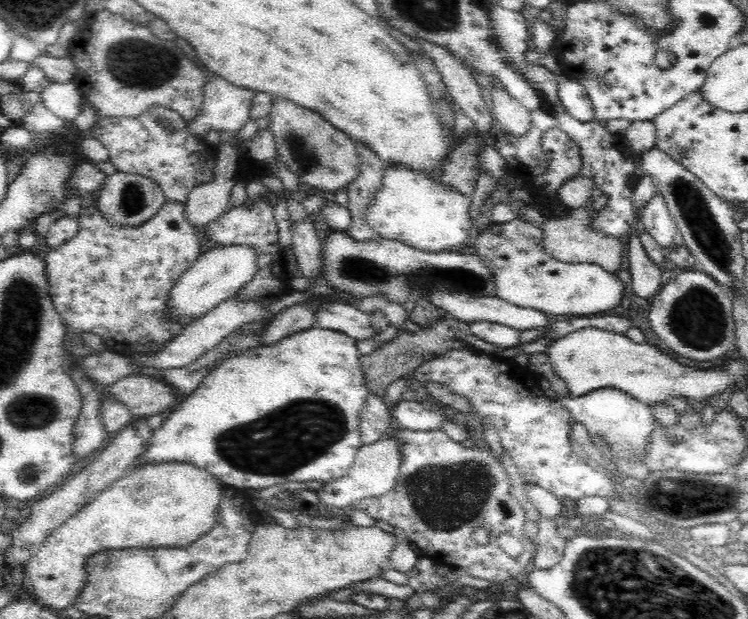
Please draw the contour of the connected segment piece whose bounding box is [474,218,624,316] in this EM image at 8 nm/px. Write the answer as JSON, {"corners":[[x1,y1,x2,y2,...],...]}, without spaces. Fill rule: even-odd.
{"corners":[[515,218,500,225,492,222,487,229,476,237,474,252,490,269,498,298,519,307,536,308,546,314,576,314,576,316,606,312,620,304,624,294,624,283,616,272,606,271,598,263,568,263,552,258,541,246,543,239,541,226]]}

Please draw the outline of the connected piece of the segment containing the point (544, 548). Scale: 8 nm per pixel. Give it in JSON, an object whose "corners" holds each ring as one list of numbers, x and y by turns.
{"corners":[[539,513,537,518,538,532,533,545,535,548,535,555,531,563,531,569,546,570,558,566,562,562,563,550,565,549,567,541,562,539,556,528,559,526,551,520]]}

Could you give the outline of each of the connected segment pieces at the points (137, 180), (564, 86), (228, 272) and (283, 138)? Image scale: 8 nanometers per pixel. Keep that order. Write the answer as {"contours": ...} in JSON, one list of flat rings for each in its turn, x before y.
{"contours":[[[116,171,105,177,96,206,113,226,142,226,158,214,166,201,162,189,152,179,139,174]],[[559,77,558,95,570,116,581,122,595,121,595,109,583,84,570,77]],[[228,245,205,249,196,262,182,273,170,290,168,302,168,319,188,322,200,318,225,300,234,298,235,294,248,285,258,270,256,253,246,245]],[[274,97,269,116,275,139,278,160,299,176,301,182,327,192,335,192,347,186,361,171,357,144,345,133,330,125,322,116,294,102]]]}

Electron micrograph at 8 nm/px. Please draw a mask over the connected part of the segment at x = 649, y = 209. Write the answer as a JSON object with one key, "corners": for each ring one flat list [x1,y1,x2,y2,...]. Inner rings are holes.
{"corners":[[662,191,646,203,639,213,639,220,646,232,650,233,660,245,670,249,680,239]]}

